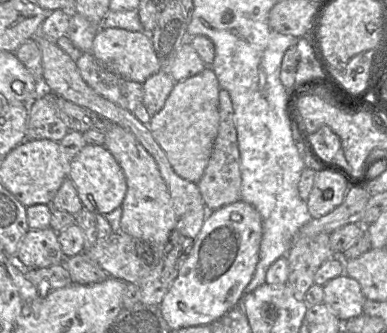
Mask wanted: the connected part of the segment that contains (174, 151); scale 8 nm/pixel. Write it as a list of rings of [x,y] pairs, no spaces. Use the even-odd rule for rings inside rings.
[[[207,66],[202,72],[176,82],[164,107],[152,116],[148,124],[174,171],[196,184],[204,174],[218,133],[220,90],[214,71]]]

